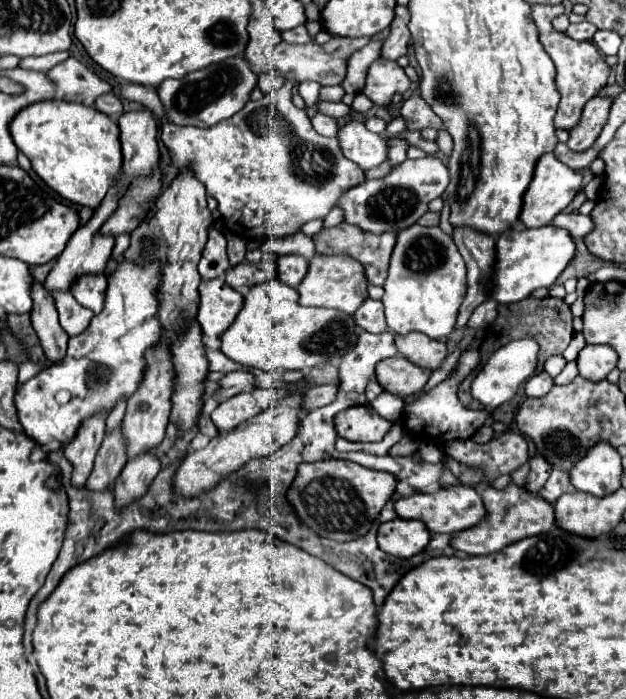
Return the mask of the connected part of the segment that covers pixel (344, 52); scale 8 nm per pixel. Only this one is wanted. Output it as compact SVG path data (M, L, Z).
M332 37L326 45L318 45L314 41L304 45L290 45L290 43L278 43L276 47L268 49L272 69L276 69L286 81L316 81L320 85L340 85L342 77L346 75L346 61L350 55L358 49L362 49L370 39L344 39L344 37Z

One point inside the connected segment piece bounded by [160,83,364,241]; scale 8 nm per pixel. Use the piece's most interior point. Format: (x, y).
(270, 172)

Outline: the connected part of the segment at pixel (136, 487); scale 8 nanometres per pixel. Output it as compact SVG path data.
M144 451L134 459L128 459L122 473L116 477L114 485L116 505L124 507L136 497L142 497L142 493L146 493L150 481L156 477L158 471L160 471L160 459L152 451Z

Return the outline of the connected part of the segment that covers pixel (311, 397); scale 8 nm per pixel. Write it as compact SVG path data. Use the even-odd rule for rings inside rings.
M316 385L316 387L306 391L304 409L312 411L312 409L318 409L318 407L330 405L336 399L336 393L338 393L338 385Z

